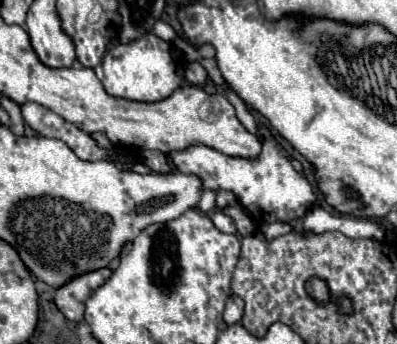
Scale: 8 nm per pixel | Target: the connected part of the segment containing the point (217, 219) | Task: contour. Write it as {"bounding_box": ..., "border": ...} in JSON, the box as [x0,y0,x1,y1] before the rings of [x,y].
{"bounding_box":[210,210,236,234],"border":[[[214,210],[214,212],[210,214],[210,220],[212,220],[212,224],[214,224],[220,232],[224,232],[224,234],[236,234],[236,226],[234,226],[232,218],[228,218],[226,214],[222,214],[220,210]]]}

